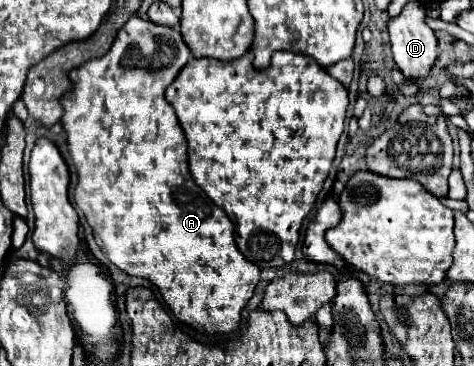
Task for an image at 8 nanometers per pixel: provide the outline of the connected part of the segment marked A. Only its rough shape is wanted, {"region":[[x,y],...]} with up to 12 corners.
{"region":[[178,30],[70,72],[74,200],[104,256],[230,334],[260,280],[188,170]]}

